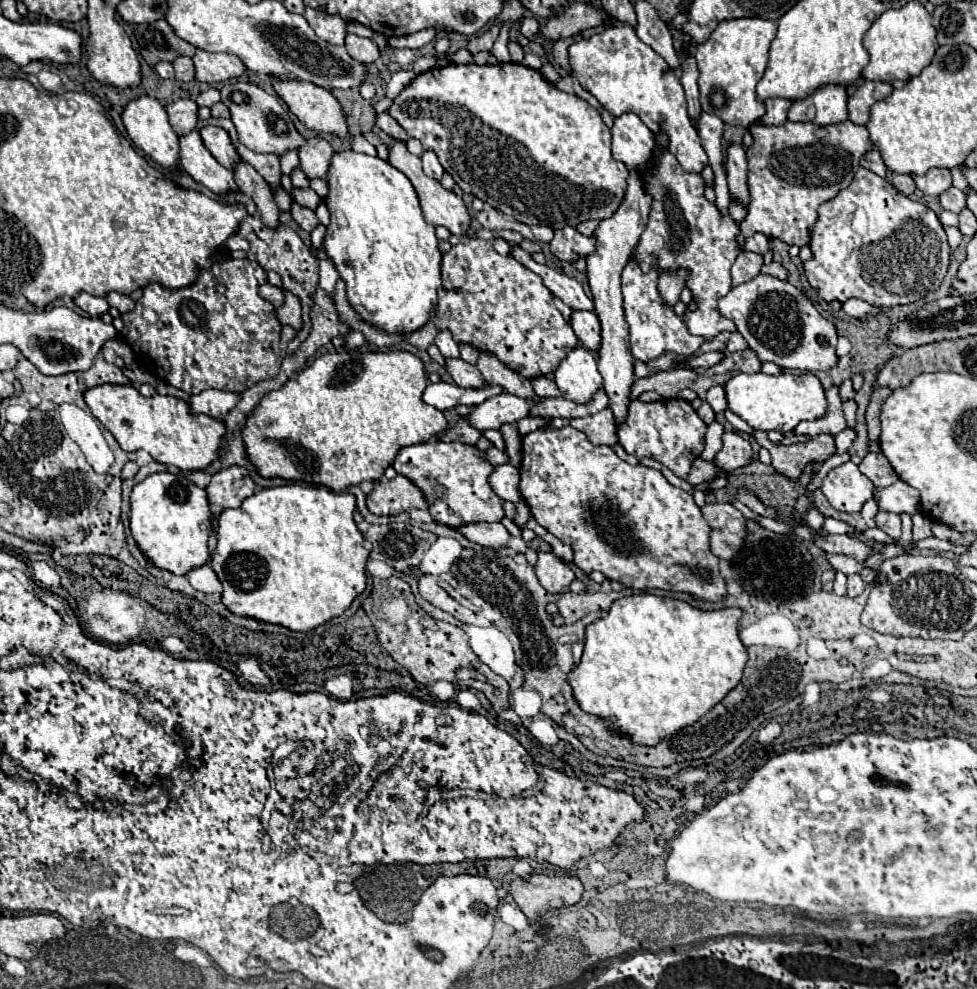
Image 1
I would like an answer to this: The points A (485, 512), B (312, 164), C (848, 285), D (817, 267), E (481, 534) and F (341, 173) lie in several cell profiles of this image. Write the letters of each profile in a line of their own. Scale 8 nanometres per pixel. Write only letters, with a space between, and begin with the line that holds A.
A
B
C D
E
F

